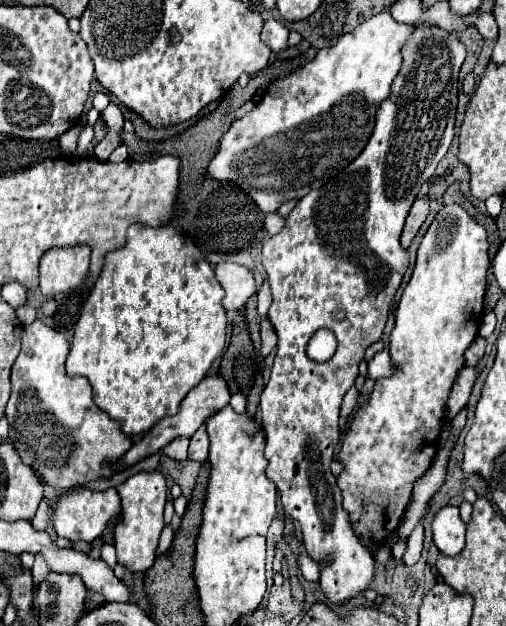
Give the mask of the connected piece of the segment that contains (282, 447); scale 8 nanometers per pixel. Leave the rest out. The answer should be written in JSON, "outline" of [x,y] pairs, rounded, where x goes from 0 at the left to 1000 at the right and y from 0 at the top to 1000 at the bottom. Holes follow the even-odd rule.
{"outline":[[[828,40],[796,78],[792,113],[777,129],[773,152],[745,174],[745,196],[717,244],[686,270],[678,270],[662,289],[638,296],[634,302],[611,305],[567,343],[559,369],[540,375],[520,391],[520,427],[540,471],[532,513],[551,538],[536,602],[512,641],[512,666],[524,692],[524,733],[532,736],[524,756],[528,765],[547,775],[559,823],[591,832],[607,887],[630,906],[630,935],[662,966],[674,966],[721,944],[737,925],[737,887],[713,871],[694,845],[690,819],[674,807],[678,791],[666,775],[666,762],[650,749],[674,698],[666,679],[670,650],[678,631],[709,602],[709,580],[717,577],[725,554],[753,542],[773,494],[769,487],[777,484],[808,427],[808,407],[789,391],[789,375],[824,305],[860,276],[864,260],[879,251],[895,225],[907,149],[903,129],[915,97],[919,75],[899,53]],[[634,522],[654,526],[666,538],[666,561],[642,580],[615,577],[603,567],[611,538]]]}

